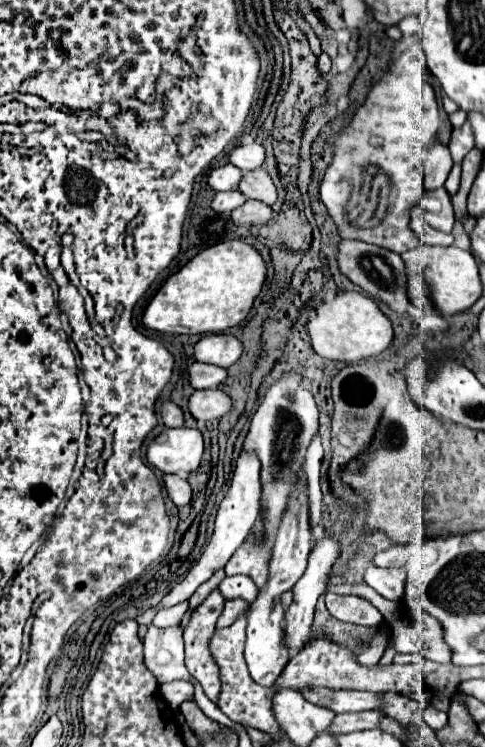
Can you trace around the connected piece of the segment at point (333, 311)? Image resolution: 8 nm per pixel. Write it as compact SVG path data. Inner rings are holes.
M343 292L329 302L321 302L317 306L317 316L307 324L313 350L329 360L357 364L367 358L375 358L383 354L393 340L393 328L389 318L379 310L373 298L361 292Z

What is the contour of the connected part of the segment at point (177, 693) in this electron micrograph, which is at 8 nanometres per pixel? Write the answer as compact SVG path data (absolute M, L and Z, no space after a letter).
M183 680L169 682L169 684L161 686L161 696L173 710L177 710L185 700L193 698L193 686L189 682L183 682Z

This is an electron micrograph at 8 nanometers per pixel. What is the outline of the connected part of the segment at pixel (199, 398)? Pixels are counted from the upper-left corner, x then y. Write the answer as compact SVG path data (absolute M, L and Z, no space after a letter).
M219 388L195 390L189 398L189 412L197 418L197 422L219 420L231 410L231 396Z

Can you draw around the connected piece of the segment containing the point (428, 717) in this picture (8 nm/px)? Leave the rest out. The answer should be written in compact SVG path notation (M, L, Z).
M429 706L425 710L425 714L423 714L423 718L424 721L427 722L427 724L429 724L429 727L431 727L434 730L441 730L445 726L447 726L448 723L447 712L438 710L433 706Z

